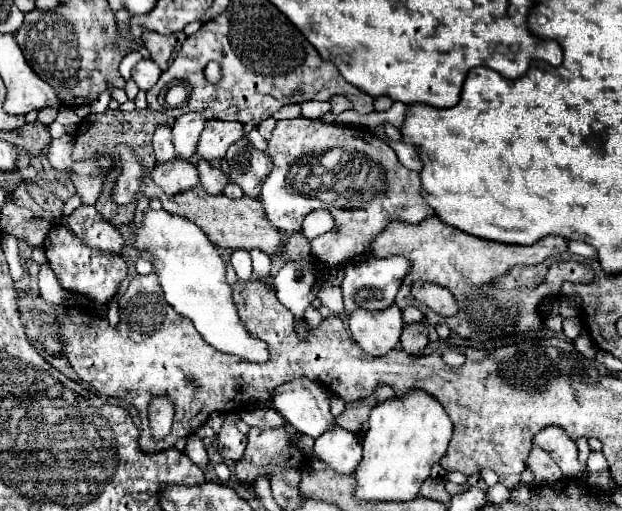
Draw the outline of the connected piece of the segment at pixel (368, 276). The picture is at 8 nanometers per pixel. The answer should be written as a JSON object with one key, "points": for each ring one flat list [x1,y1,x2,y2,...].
{"points":[[365,256,359,262,351,262,345,270,345,278,341,284,343,298,345,298,345,312,365,308,365,310,385,310,395,304,395,296,401,288,403,278,409,274,411,262,405,256,389,256,389,258,375,258]]}

